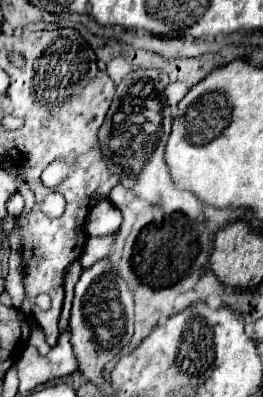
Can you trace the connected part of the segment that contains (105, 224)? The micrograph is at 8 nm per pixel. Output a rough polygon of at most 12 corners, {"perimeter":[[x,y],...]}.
{"perimeter":[[109,201],[91,211],[85,233],[115,235],[123,221]]}

